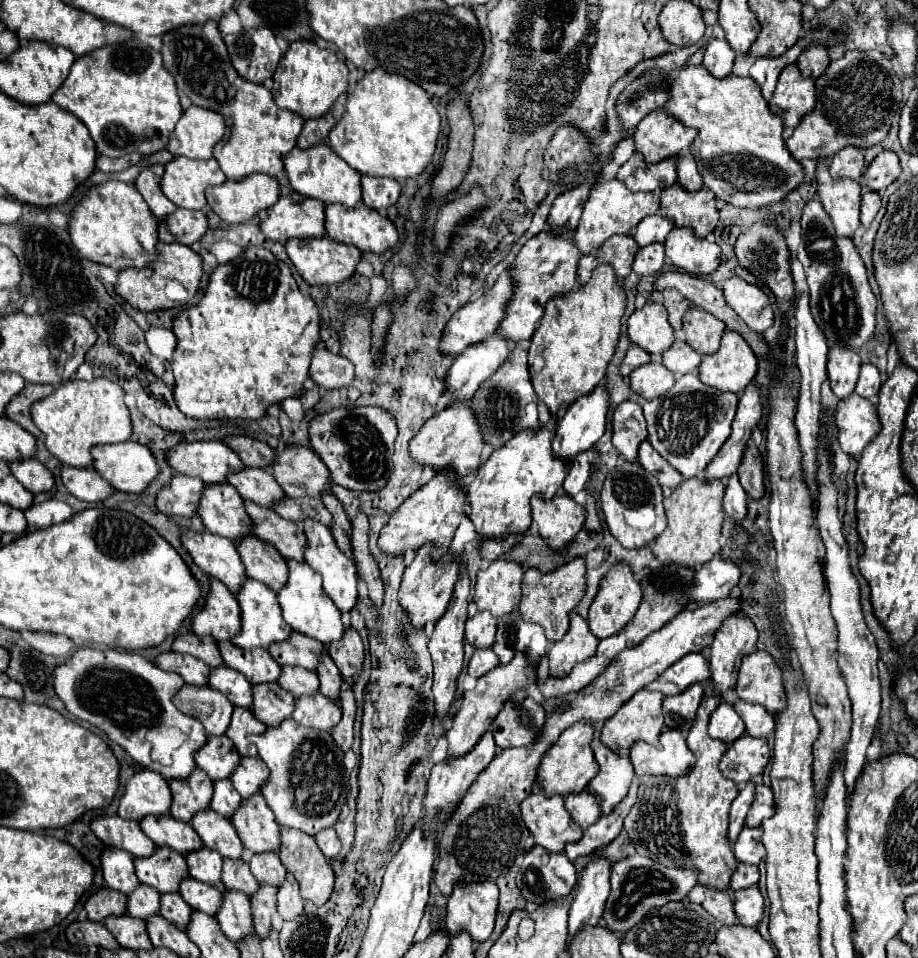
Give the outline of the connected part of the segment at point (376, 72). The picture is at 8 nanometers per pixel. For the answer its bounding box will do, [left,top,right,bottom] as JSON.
[328,68,440,182]

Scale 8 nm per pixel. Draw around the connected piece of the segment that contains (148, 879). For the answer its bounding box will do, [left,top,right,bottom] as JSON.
[134,848,188,894]

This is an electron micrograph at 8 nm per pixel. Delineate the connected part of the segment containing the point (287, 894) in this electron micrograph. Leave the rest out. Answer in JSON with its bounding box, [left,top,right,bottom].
[276,872,304,920]

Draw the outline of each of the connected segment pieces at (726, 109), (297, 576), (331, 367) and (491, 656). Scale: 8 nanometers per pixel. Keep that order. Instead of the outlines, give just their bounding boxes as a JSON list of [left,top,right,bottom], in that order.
[[664,66,802,208],[276,558,344,644],[310,344,354,390],[468,648,498,676]]

